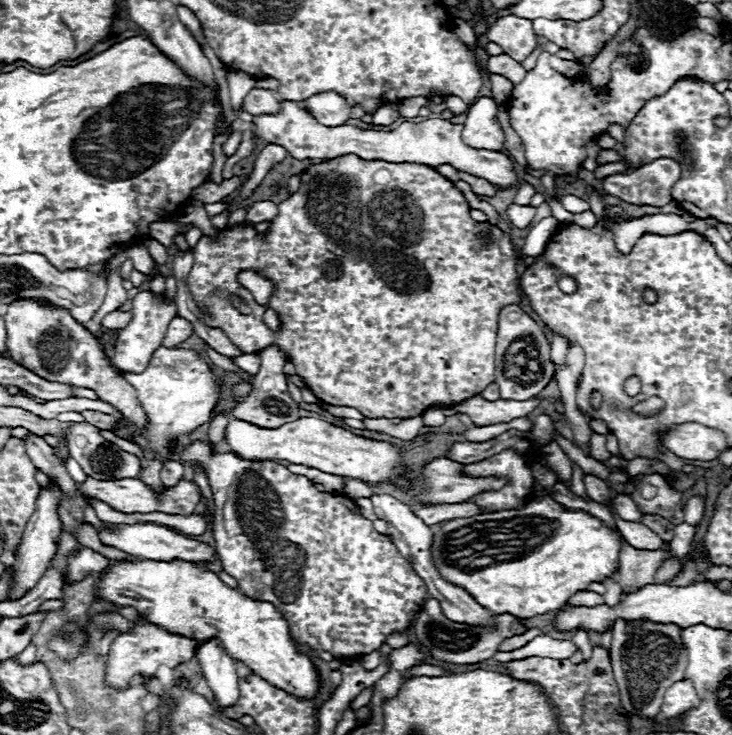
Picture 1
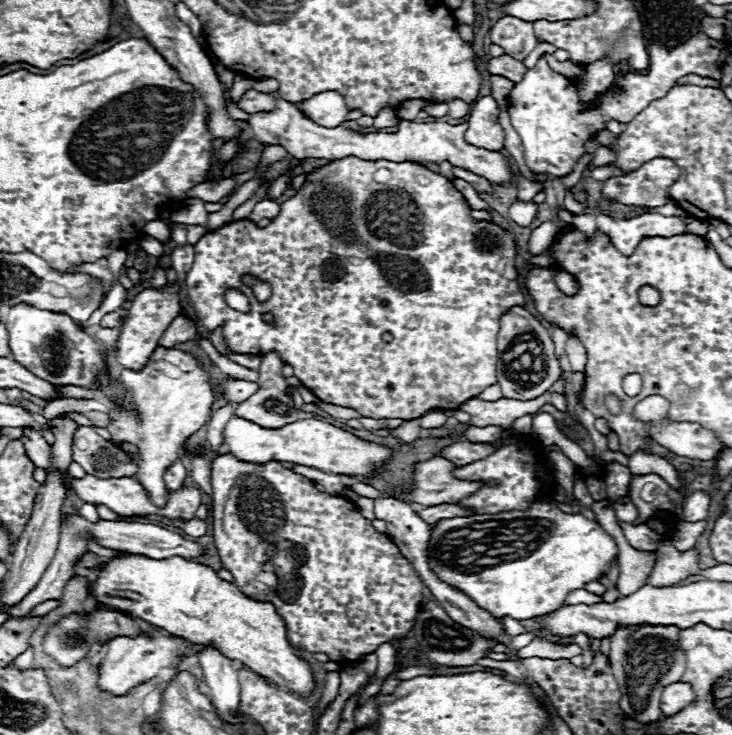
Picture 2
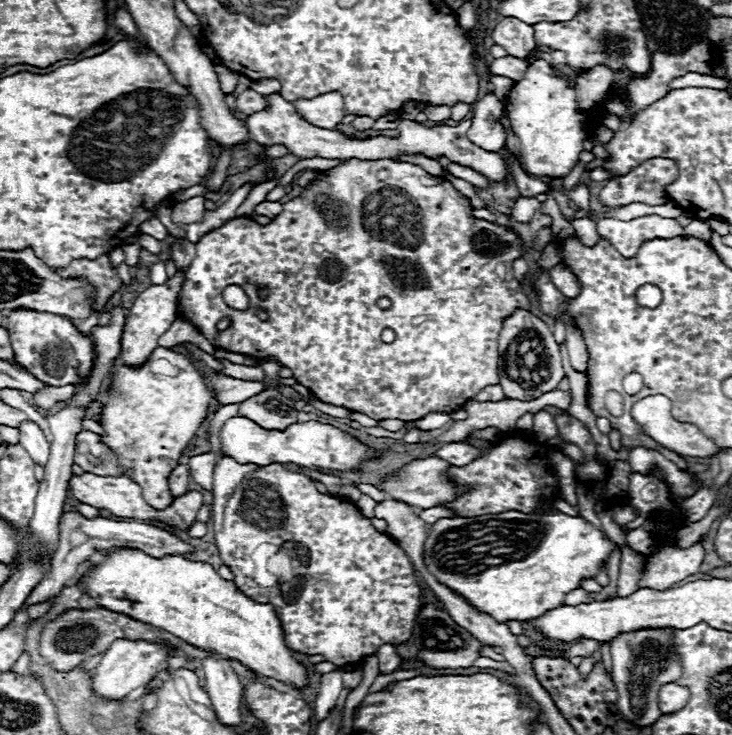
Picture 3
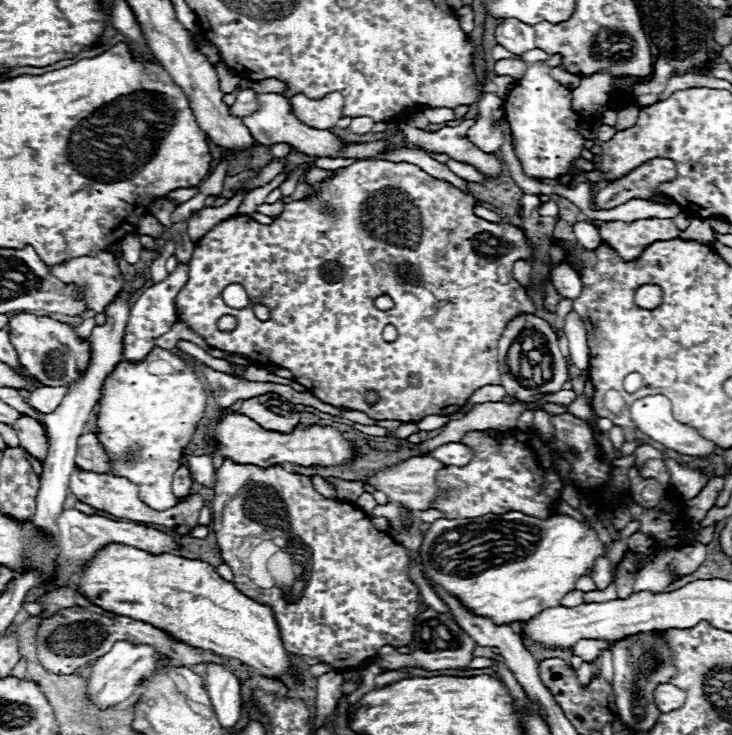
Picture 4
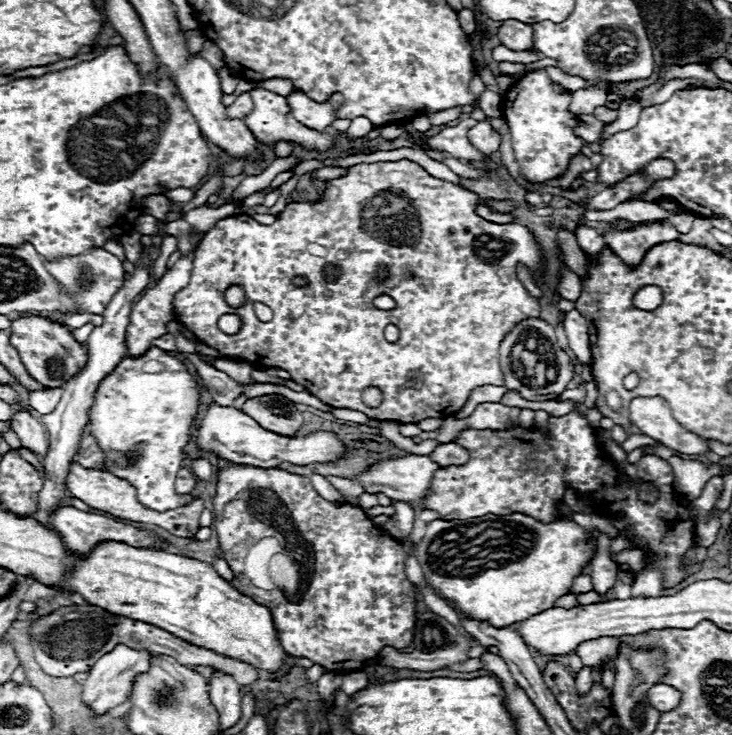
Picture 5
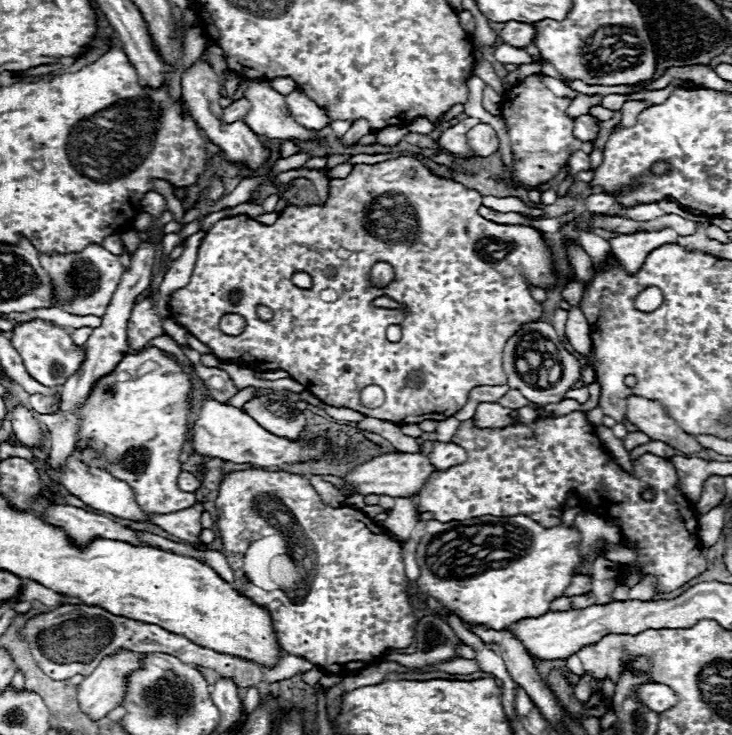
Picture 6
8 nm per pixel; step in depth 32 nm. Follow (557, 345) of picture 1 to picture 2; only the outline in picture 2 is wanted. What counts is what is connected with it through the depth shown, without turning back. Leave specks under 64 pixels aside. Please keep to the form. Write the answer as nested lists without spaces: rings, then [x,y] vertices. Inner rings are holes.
[[[554,328],[551,337],[555,345],[556,357],[561,359],[566,350],[567,333],[560,328]]]

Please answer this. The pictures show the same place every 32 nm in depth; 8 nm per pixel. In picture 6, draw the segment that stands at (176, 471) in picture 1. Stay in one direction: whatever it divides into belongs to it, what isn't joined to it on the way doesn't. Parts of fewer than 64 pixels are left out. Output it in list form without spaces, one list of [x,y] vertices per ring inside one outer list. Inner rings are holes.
[[[182,472],[180,478],[178,478],[178,486],[184,492],[196,492],[202,486],[202,480],[198,476],[190,474],[190,472]]]

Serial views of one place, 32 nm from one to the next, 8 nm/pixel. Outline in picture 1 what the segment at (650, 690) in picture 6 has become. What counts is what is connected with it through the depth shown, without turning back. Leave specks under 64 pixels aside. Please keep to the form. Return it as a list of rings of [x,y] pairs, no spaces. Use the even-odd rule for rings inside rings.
[[[688,680],[674,682],[666,692],[664,692],[664,702],[662,702],[662,716],[664,718],[674,718],[676,714],[682,714],[688,710],[688,706],[696,706],[698,696]]]

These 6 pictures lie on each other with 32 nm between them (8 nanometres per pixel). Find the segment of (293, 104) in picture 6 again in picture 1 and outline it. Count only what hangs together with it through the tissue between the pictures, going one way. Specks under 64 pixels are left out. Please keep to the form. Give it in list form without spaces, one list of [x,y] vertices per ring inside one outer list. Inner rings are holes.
[[[336,92],[316,94],[308,100],[304,100],[302,108],[306,108],[316,118],[316,122],[320,122],[324,126],[346,124],[350,120],[350,110],[352,110],[346,104],[346,100]]]

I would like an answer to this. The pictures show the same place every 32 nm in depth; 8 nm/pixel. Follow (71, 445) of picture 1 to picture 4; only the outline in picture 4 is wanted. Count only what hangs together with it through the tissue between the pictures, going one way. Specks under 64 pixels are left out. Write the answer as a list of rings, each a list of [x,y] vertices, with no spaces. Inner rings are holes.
[[[82,434],[78,438],[78,452],[76,452],[76,464],[84,466],[84,470],[96,470],[96,472],[110,472],[108,456],[104,454],[104,448],[100,446],[98,438],[90,434]]]

